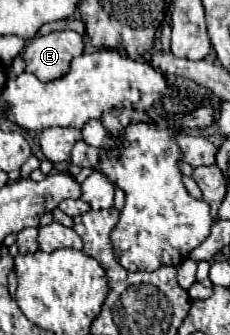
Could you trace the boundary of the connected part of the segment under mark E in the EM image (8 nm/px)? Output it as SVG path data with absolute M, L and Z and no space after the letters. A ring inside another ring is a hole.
M64 30L34 38L22 50L22 58L26 62L26 72L42 82L52 82L68 72L72 58L80 56L82 50L82 36L74 30Z

